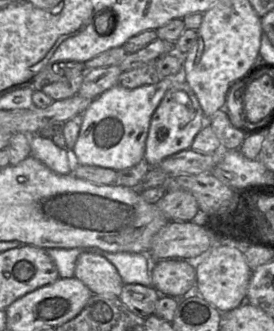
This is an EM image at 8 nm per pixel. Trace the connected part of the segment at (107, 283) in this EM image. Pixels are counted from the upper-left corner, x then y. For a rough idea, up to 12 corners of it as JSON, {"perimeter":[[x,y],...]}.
{"perimeter":[[93,253],[78,256],[74,277],[98,295],[119,297],[115,266]]}

